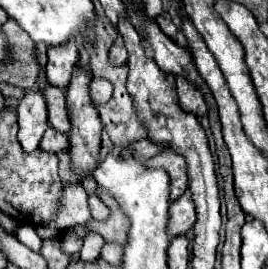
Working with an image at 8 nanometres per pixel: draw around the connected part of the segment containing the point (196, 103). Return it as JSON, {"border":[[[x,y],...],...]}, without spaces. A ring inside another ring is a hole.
{"border":[[[175,77],[177,79],[177,97],[181,103],[181,109],[187,113],[193,113],[195,117],[203,117],[207,115],[207,103],[203,99],[203,93],[193,87],[187,79],[183,77]]]}

